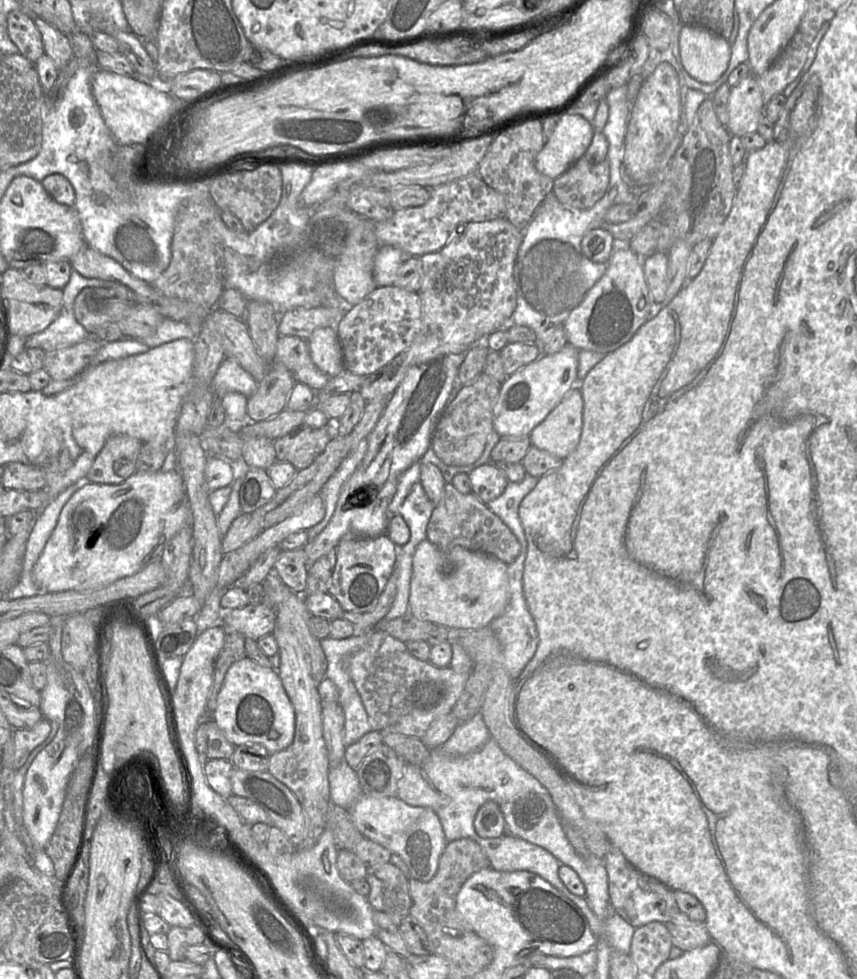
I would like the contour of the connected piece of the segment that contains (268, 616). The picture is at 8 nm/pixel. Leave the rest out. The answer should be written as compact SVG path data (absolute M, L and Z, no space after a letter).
M251 604L243 608L223 609L221 624L240 632L245 638L258 640L271 635L276 624L276 612L268 604Z

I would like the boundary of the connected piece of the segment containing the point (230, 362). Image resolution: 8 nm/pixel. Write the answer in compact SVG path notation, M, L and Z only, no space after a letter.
M227 356L212 380L212 388L216 394L239 392L250 399L258 387L259 384L253 376L243 369L237 361Z

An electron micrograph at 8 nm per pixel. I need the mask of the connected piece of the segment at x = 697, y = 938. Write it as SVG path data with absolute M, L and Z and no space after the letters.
M678 912L666 925L673 945L683 951L714 942L704 922L694 921L681 912Z

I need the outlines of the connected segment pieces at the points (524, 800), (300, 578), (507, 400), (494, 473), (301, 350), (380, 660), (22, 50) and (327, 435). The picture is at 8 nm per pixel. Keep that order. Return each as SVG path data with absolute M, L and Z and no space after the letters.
M493 739L480 749L467 755L451 756L441 750L431 750L430 757L420 766L406 764L403 776L398 782L397 797L409 806L432 809L440 819L446 840L471 839L478 843L474 818L479 808L488 802L497 803L506 822L506 834L521 838L550 852L558 861L573 869L585 885L585 899L600 921L607 920L609 900L608 874L604 860L594 857L582 858L575 851L561 826L555 805L541 783L507 756Z
M304 548L281 551L274 570L281 581L297 594L305 593L307 589L307 559Z
M567 344L553 355L541 355L516 371L501 384L493 407L493 428L501 437L526 437L562 401L577 384L580 351Z
M492 462L477 467L468 475L472 493L485 504L501 496L509 483L502 471Z
M280 336L273 363L283 364L296 382L306 384L314 391L323 389L331 379L312 361L306 339Z
M379 632L364 649L349 657L349 673L376 730L401 733L422 741L436 718L452 712L471 672L457 672L450 667L441 668L429 661L417 659L409 653L404 642L385 632Z
M11 11L8 14L7 32L19 53L33 64L45 54L40 32L33 18L24 11Z
M303 424L274 440L276 460L289 462L297 470L309 467L336 437L334 427L310 428Z

